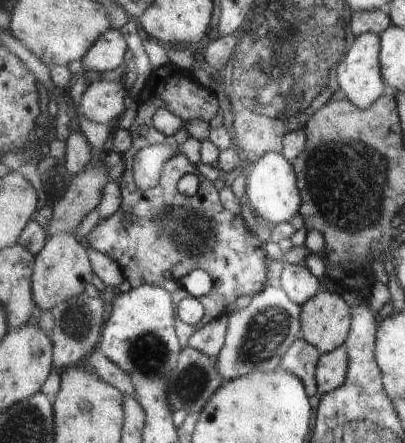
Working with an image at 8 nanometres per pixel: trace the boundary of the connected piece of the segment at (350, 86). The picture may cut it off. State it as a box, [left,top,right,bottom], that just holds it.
[339,32,389,109]

